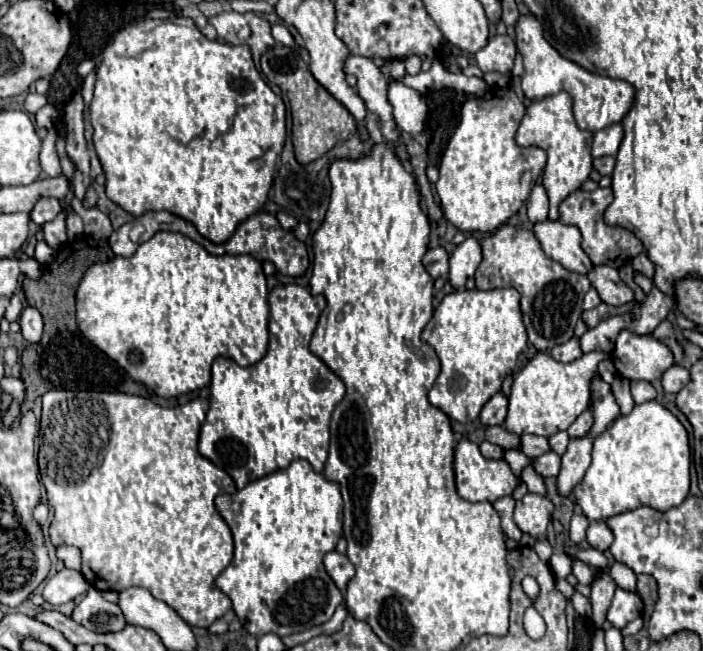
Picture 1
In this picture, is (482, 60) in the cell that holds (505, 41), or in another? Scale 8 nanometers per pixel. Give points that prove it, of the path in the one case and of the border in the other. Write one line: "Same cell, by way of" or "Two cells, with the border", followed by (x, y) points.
Same cell, by way of (491, 47)

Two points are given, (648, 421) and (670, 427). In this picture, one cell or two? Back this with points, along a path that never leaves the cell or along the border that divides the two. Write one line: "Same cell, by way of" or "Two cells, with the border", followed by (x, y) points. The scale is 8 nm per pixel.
Same cell, by way of (661, 430)

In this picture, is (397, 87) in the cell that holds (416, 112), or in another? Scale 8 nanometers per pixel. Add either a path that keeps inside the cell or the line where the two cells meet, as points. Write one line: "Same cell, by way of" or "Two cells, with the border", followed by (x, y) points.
Same cell, by way of (408, 100)

